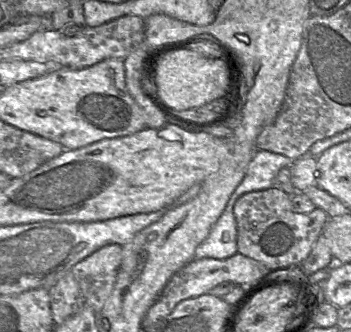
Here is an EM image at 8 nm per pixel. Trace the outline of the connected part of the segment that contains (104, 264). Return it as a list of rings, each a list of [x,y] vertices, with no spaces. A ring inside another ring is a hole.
[[[103,246],[80,262],[71,272],[79,284],[86,305],[99,313],[111,295],[122,262],[122,246]]]

